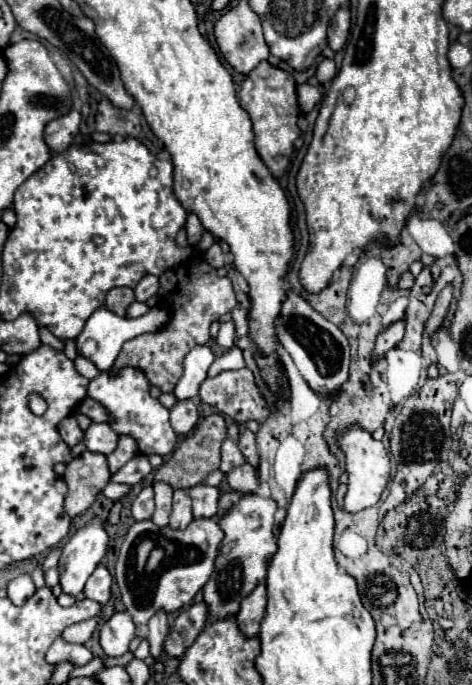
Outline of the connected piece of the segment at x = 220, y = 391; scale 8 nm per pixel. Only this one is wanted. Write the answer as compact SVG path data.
M243 367L237 371L223 371L213 379L205 379L199 387L199 399L218 411L229 415L237 423L247 419L263 421L267 417L267 405L261 397L253 373Z

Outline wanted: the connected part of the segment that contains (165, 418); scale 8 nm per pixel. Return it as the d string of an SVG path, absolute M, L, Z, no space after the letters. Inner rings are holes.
M123 367L117 373L103 371L99 373L87 389L87 395L101 403L109 413L109 425L117 435L129 435L137 441L137 449L141 455L169 455L175 449L177 435L169 425L169 409L153 399L149 393L151 385L147 375L135 367Z

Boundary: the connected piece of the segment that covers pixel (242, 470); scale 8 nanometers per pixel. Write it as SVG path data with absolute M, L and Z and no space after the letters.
M249 463L229 471L227 473L227 481L229 481L231 489L237 491L237 493L255 493L259 489L257 471Z

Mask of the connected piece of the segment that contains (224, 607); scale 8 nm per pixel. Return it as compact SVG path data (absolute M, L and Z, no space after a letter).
M243 495L239 503L235 503L223 517L219 517L219 527L223 529L225 537L215 559L215 571L203 587L203 599L213 619L235 615L239 611L241 599L265 579L267 559L277 551L273 535L275 507L277 505L273 499L265 499L259 495Z

